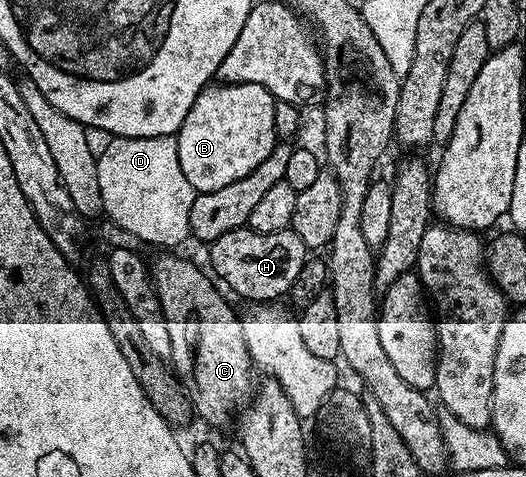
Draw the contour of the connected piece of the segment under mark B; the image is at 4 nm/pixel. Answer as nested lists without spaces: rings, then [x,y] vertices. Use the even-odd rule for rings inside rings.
[[[213,83],[201,90],[187,119],[183,119],[175,136],[178,159],[184,175],[197,193],[215,191],[243,179],[278,145],[275,129],[276,100],[259,83],[227,85]]]

